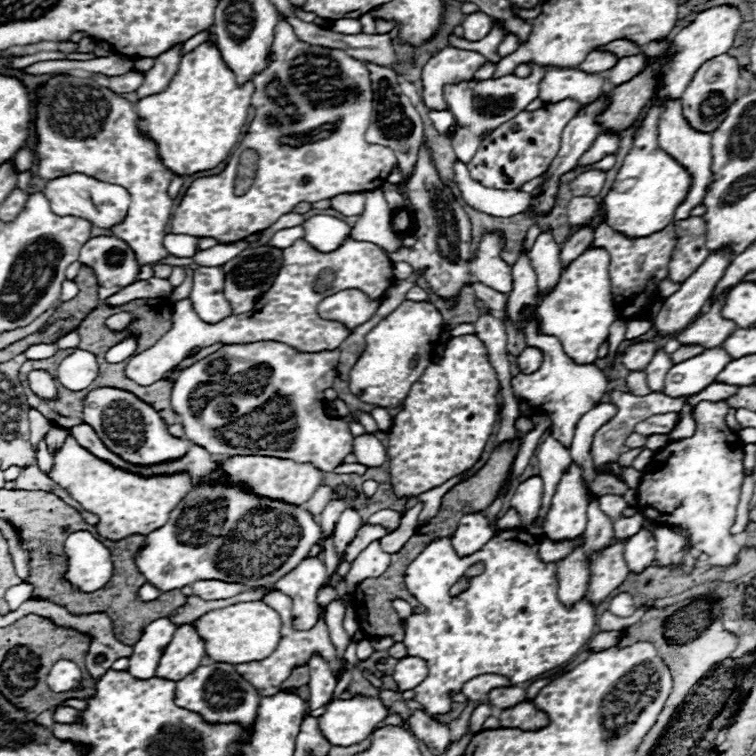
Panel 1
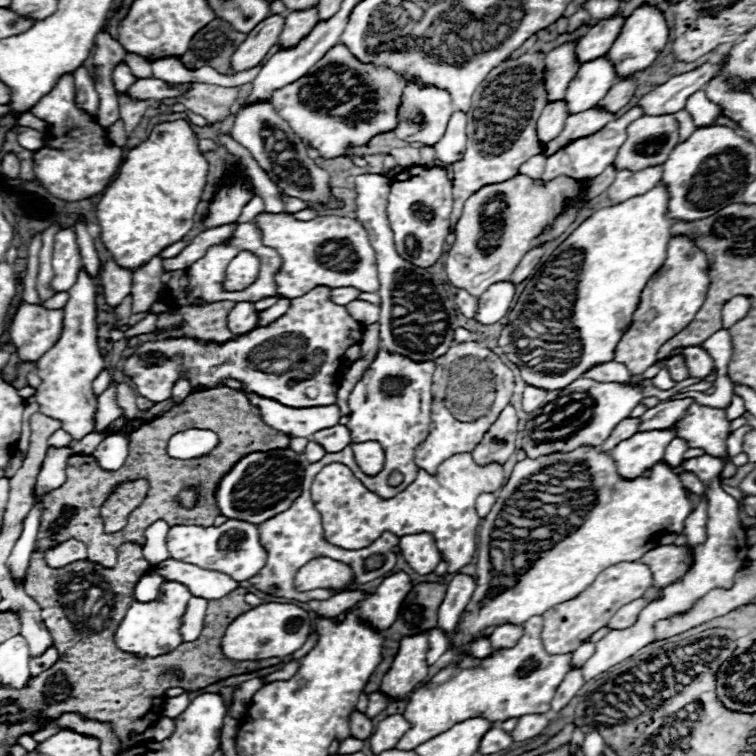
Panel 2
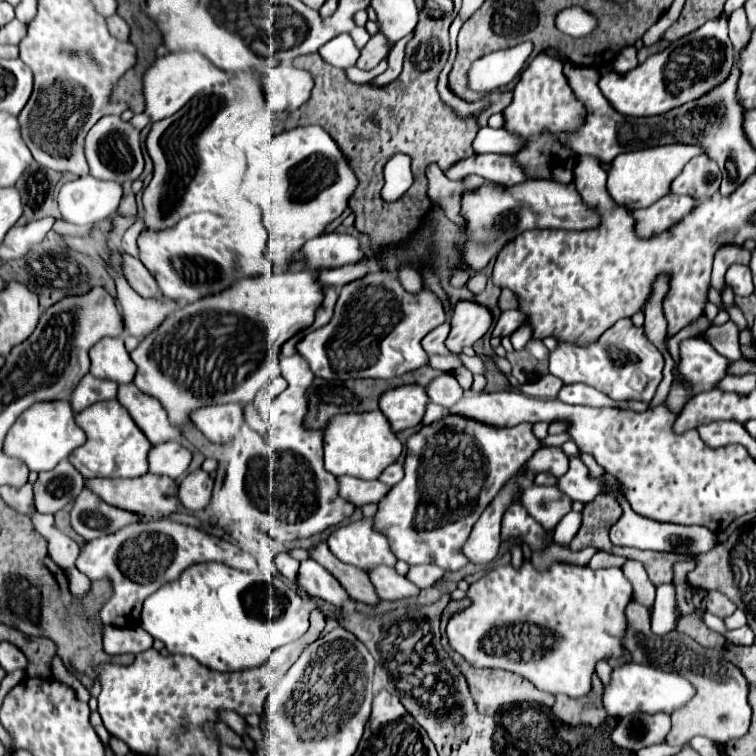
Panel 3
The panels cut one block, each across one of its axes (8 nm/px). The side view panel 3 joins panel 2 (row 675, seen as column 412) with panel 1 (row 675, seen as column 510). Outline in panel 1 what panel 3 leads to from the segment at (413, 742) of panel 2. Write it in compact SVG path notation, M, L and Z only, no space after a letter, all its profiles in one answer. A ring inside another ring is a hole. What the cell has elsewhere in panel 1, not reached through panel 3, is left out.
M524 528L500 530L500 532L498 532L490 542L486 542L478 552L474 552L474 554L470 554L470 556L466 556L466 558L460 558L460 556L454 552L454 548L452 548L450 538L442 536L442 538L434 538L434 540L418 554L418 558L414 558L414 560L410 562L410 566L406 568L406 574L404 574L404 584L406 584L406 590L426 608L426 612L424 612L424 614L414 614L414 616L410 616L403 622L405 630L404 644L406 644L406 648L408 648L408 652L410 652L412 656L424 658L424 660L426 660L426 666L428 666L428 678L426 678L422 684L418 684L418 686L414 688L414 692L416 692L414 700L420 702L420 708L422 708L424 712L428 712L428 714L444 714L444 712L448 712L448 710L450 710L450 704L452 704L452 700L450 700L448 694L450 694L450 692L460 692L462 682L466 682L466 678L474 678L474 676L478 676L478 674L504 674L506 678L510 678L512 684L522 684L522 682L530 680L530 678L536 678L536 676L540 676L540 674L544 674L544 672L548 672L548 670L552 670L552 668L556 668L556 666L568 662L568 660L570 660L572 656L576 656L576 654L580 652L580 648L592 638L592 632L594 632L594 626L596 626L596 608L590 604L590 600L588 600L586 596L584 596L582 600L578 600L570 610L558 600L558 594L556 594L556 590L558 590L556 562L548 562L548 564L546 564L546 562L540 560L540 556L538 556L540 544L538 544L538 542L540 542L540 540L538 540L536 536L532 536L532 534L530 534L528 530L524 530ZM476 562L484 562L486 570L484 570L482 574L470 578L468 590L464 590L464 592L458 594L458 596L450 596L450 588L452 588L452 586L466 574L466 570L468 570L472 564L476 564Z

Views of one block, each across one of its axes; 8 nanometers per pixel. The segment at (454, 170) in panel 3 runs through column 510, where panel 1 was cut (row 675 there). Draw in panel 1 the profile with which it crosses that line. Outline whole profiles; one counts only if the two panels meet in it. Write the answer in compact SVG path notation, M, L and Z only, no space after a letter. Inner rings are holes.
M193 623L184 624L174 632L172 642L158 662L156 676L166 680L180 680L182 676L196 670L204 656L204 642L198 638Z

